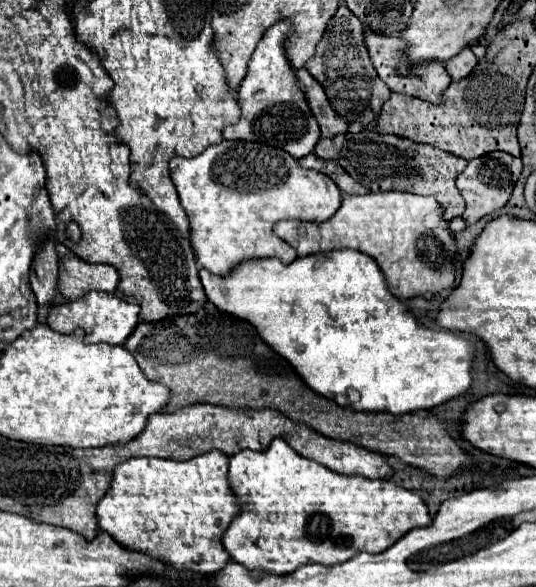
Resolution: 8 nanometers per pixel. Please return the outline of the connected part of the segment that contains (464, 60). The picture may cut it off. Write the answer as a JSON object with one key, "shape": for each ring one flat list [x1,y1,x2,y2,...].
{"shape":[[464,48,458,56,448,60,444,66,446,66,448,74,452,76,452,80,460,80,460,78,464,78,464,76,468,76,472,72,476,62,478,62,478,58,468,48]]}

